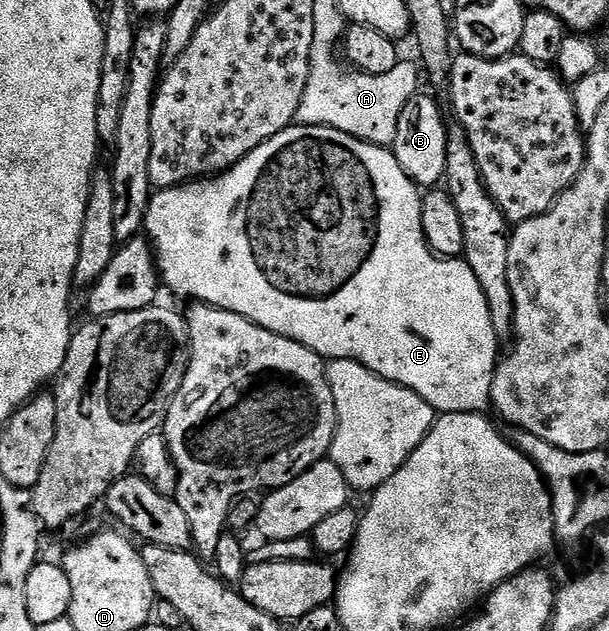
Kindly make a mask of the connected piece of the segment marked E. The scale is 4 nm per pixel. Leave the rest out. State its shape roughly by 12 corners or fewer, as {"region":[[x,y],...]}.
{"region":[[294,125],[158,190],[160,282],[441,415],[487,297],[390,148]]}

